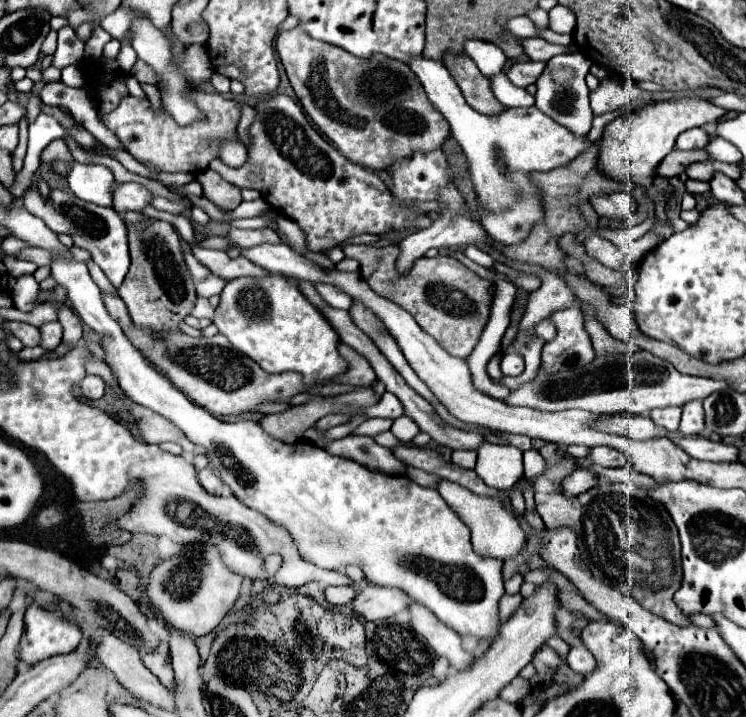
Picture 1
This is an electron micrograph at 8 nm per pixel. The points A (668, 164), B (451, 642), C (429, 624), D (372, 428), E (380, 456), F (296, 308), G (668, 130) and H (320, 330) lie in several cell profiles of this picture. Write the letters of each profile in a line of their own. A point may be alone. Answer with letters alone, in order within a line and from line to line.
A
B C
D
E
F H
G

